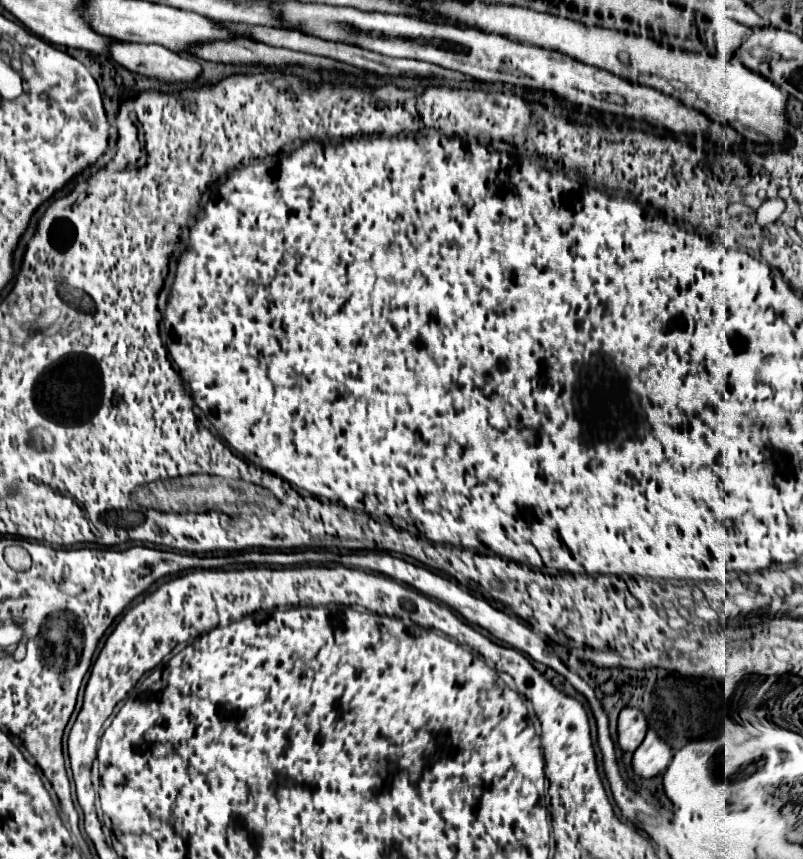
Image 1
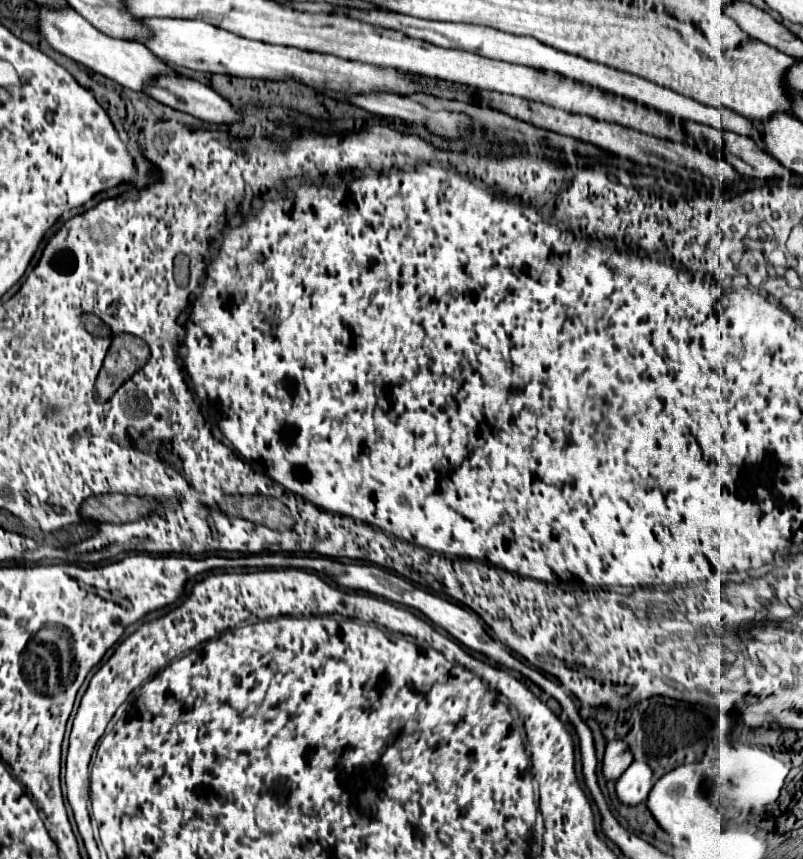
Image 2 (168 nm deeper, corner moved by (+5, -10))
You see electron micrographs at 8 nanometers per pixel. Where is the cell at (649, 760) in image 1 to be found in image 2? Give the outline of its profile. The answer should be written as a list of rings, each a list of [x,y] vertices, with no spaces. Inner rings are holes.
[[[633,762],[623,776],[617,780],[615,794],[617,800],[625,806],[637,806],[647,800],[649,790],[653,788],[653,772],[645,762]]]

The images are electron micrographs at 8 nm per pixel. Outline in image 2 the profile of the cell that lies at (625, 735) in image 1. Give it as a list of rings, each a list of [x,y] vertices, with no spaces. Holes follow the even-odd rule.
[[[613,740],[607,744],[601,772],[603,772],[607,782],[617,780],[629,768],[631,762],[633,762],[633,756],[631,756],[627,744],[623,740]]]

